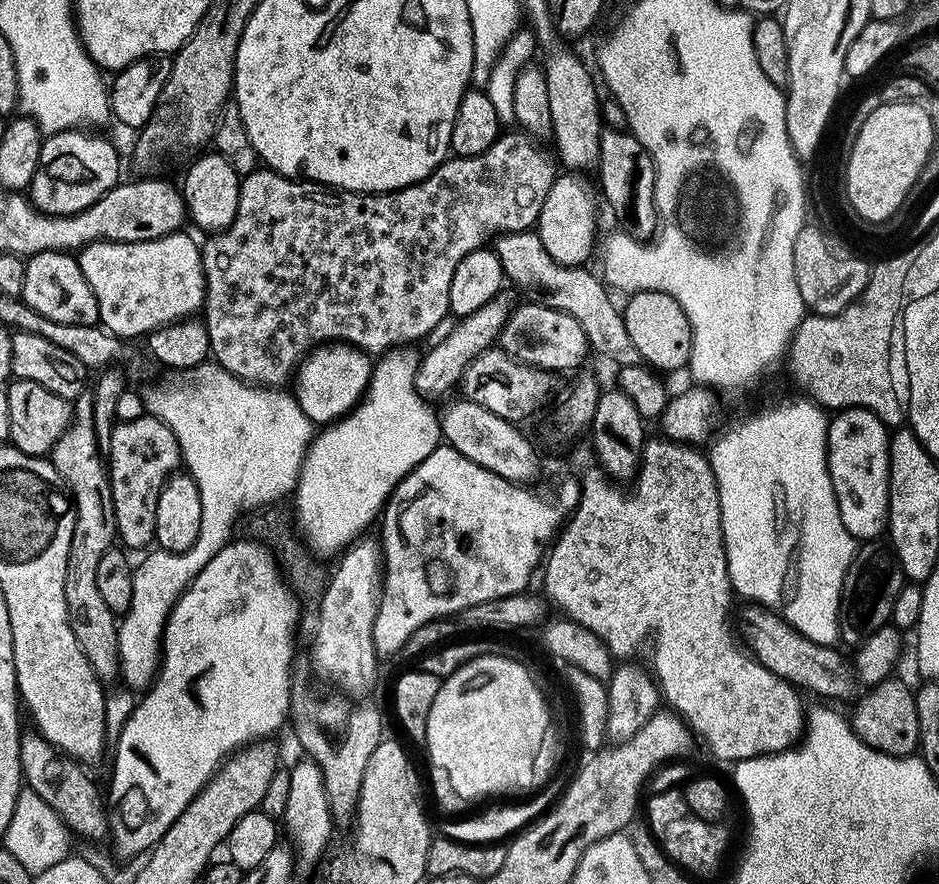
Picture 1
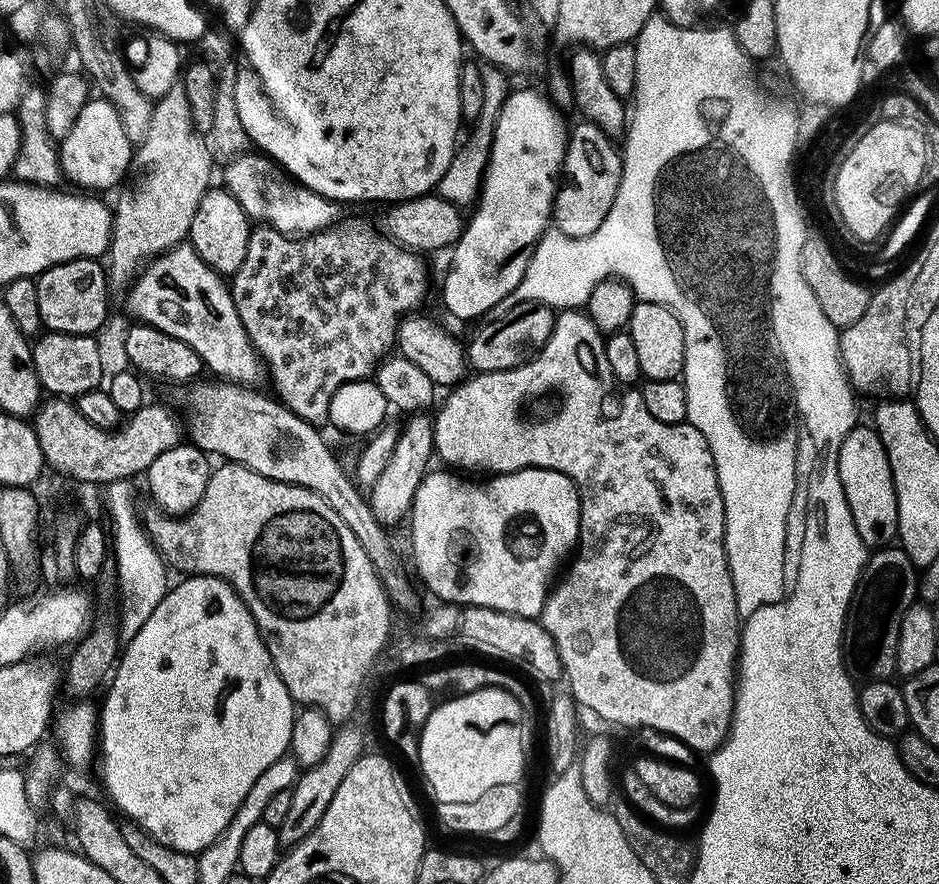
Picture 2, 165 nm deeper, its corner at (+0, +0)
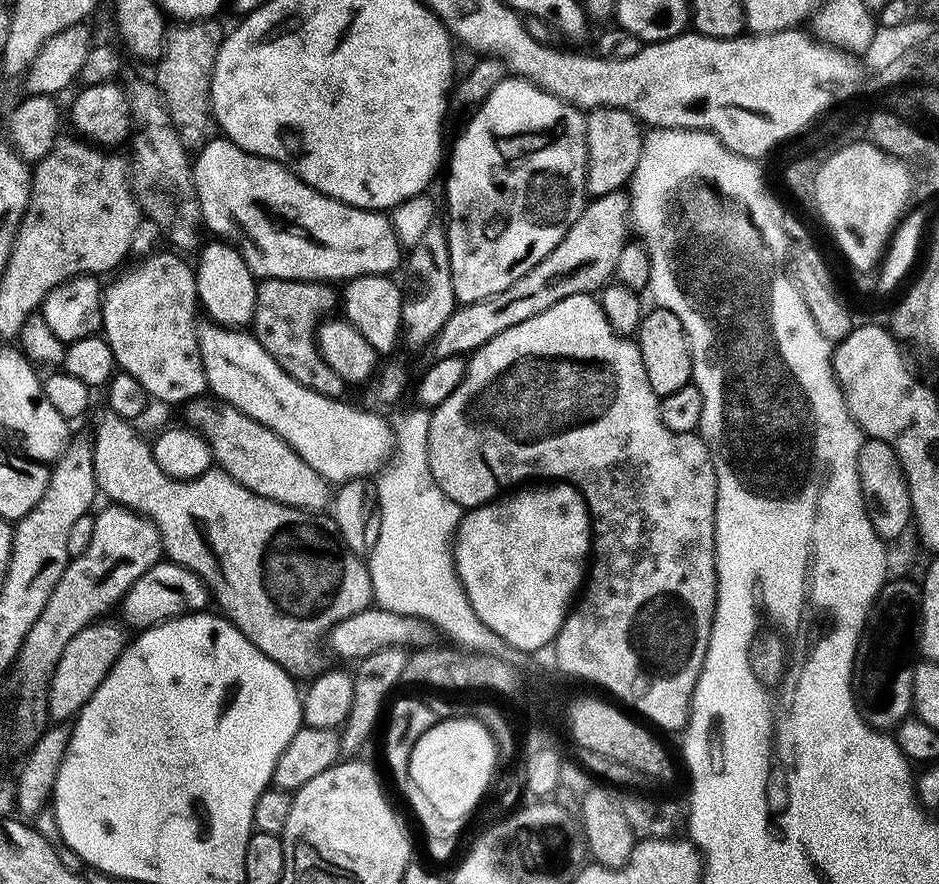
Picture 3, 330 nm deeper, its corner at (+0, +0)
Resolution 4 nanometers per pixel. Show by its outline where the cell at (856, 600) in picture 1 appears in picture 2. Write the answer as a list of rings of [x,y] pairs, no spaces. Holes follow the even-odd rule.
[[[899,546],[877,548],[869,555],[856,583],[856,589],[848,607],[848,616],[844,619],[843,649],[847,660],[846,667],[857,681],[891,681],[897,675],[898,630],[902,626],[902,614],[906,614],[906,610],[917,599],[917,596],[918,569],[910,562],[910,558],[903,548]]]

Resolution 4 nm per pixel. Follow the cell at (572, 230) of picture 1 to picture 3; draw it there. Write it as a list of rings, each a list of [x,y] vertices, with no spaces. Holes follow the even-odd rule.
[[[621,108],[593,109],[587,115],[587,188],[589,195],[602,196],[623,189],[636,172],[644,146],[644,128],[636,116]]]

